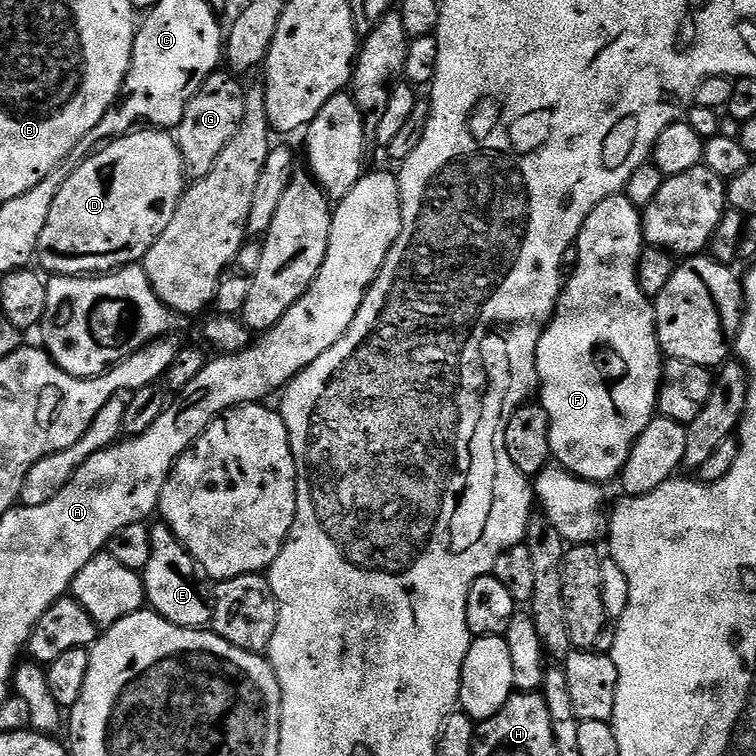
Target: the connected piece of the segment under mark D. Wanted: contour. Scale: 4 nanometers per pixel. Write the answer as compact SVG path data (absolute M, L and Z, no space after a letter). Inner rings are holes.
M140 126L126 133L125 136L118 136L114 140L107 141L103 146L97 147L91 156L87 156L68 175L62 190L58 190L58 198L54 198L54 206L50 206L50 218L46 218L46 227L42 229L42 238L36 247L38 264L39 260L41 264L39 267L52 276L87 276L89 274L107 274L126 264L140 264L144 255L150 250L150 246L154 246L154 242L158 242L162 230L166 230L166 226L170 226L170 218L174 218L174 210L180 204L180 199L184 197L185 187L186 177L182 154L176 145L176 137L171 131L151 126Z

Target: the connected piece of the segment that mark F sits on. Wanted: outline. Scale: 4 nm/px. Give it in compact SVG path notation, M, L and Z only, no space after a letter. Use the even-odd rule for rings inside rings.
M617 194L598 202L586 218L586 222L580 231L580 237L576 239L574 245L574 256L576 252L576 269L572 272L572 277L567 277L563 285L560 298L556 302L556 313L552 316L547 328L544 329L542 338L538 342L538 354L536 355L536 378L538 381L538 402L546 410L550 418L550 446L555 463L573 472L578 478L591 480L593 484L601 486L607 485L607 480L612 480L622 472L623 492L627 497L641 496L646 493L655 493L656 488L660 487L678 468L683 465L686 452L687 427L673 419L666 419L656 416L658 412L658 401L660 398L660 381L664 378L665 357L660 351L658 334L656 333L656 309L653 301L649 297L640 293L638 278L636 277L636 267L640 261L640 254L644 251L644 222L641 209L630 202L630 198L623 194Z

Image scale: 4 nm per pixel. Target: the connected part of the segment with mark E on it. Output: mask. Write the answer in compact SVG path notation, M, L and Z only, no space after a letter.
M156 522L151 525L151 529L152 553L142 573L144 595L151 611L179 628L207 629L212 622L209 577L205 576L200 563L184 549L180 539L169 530L167 524Z

